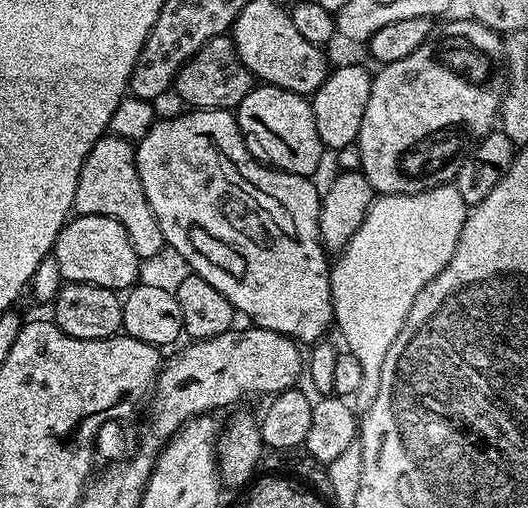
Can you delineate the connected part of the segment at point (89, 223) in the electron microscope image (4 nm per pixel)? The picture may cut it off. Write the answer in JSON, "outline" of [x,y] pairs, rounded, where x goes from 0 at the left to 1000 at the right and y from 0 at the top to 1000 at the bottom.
{"outline":[[[144,423],[129,431],[104,470],[100,510],[108,516],[114,545],[138,559],[174,559],[193,567],[241,571],[265,549],[263,502],[244,476],[237,445],[229,445],[229,437],[214,429]]]}

